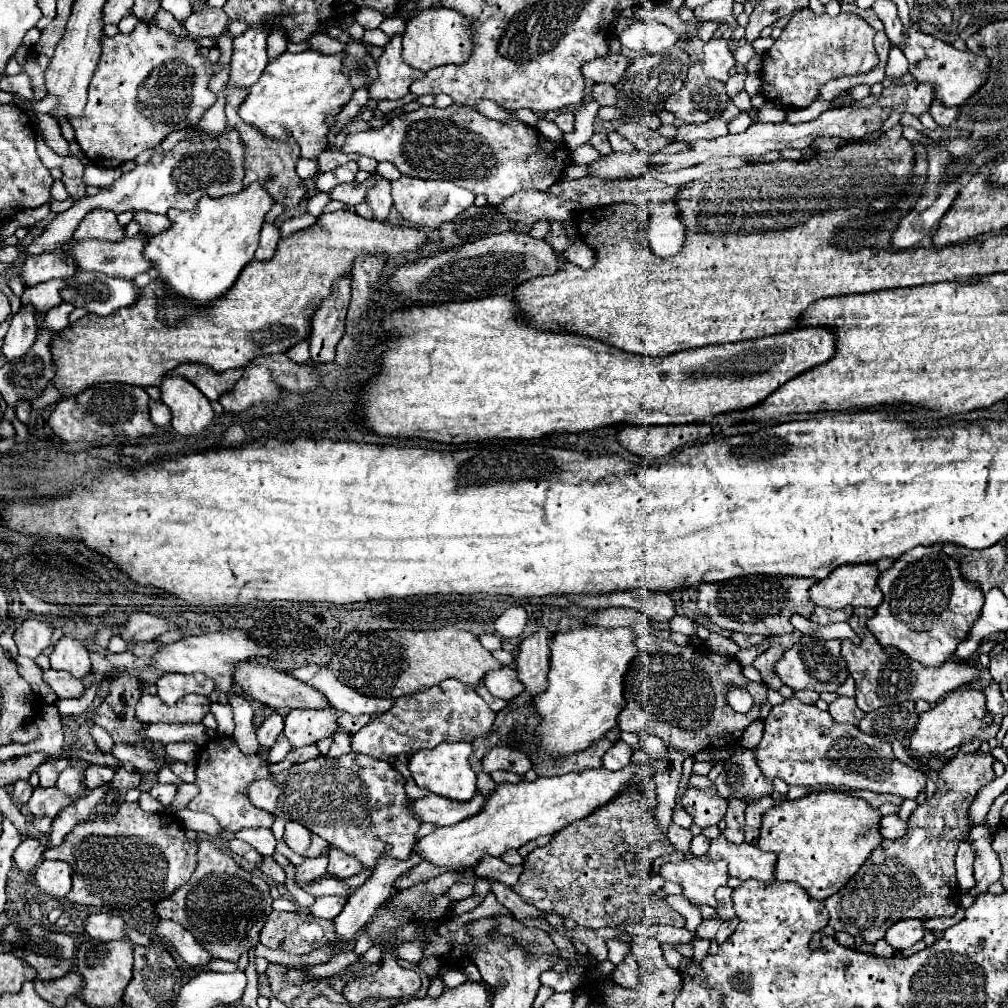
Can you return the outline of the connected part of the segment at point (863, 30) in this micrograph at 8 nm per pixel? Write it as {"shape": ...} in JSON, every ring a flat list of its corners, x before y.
{"shape":[[809,7,795,11,773,49,763,55,763,95,791,109,809,107,819,95,819,87,827,81,867,73,879,63,873,37,875,29,859,15,815,15]]}

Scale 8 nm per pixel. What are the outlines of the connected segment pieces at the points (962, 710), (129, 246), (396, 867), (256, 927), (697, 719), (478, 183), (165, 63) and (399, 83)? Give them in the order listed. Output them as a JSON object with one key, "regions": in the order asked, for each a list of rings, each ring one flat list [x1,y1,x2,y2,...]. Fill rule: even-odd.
{"regions":[[[959,687,959,689,951,691,943,701,939,701,933,709,919,715,917,729,911,737,911,749,919,755,923,755,923,753,941,755,953,747,959,747,961,743,967,743,967,741,973,741,979,737,981,737,981,741,989,741,991,737,997,735,999,725,985,723,983,721,985,715,987,715,987,709,985,709,983,691,971,689,971,687]],[[139,233,139,237,125,237,119,243,105,243,97,239,85,241,67,241,71,253,83,271,99,271,105,275,133,279,135,275,149,271,147,259,143,257,143,249,149,235]],[[411,851,411,857,407,861,399,861,399,859,393,859,393,857,379,857,379,865,375,865,375,869,371,871,371,877,367,877,369,881,363,883,349,899,347,899,347,905,343,907,343,913,339,913,339,917,333,919,335,923,335,929,337,933,341,935,343,941,349,941,355,937,355,933,359,929,363,929,371,917,377,913,377,909,383,905,383,901,387,901,387,897,391,897,391,893,395,891,395,879,401,877,403,873,407,873,407,869,419,865,423,861,423,857,419,857,419,853]],[[199,839,197,843,199,863,193,877,169,899,163,899,155,911,161,919,170,919,183,925,215,959,235,963,243,953,259,943,259,931,273,911,269,885,263,881,263,877,237,867,227,853,209,841]],[[649,637,643,645,625,673,623,695,627,705,617,717,619,729,649,731,667,745,685,751,685,755,739,743,745,727,759,717,759,707,767,701,767,685,745,679,741,665,733,657,705,653,691,645,679,647,659,637],[731,685,745,689,753,697,749,713,737,713,727,703,727,689]],[[451,105,447,109,437,107,421,107,413,113,405,113,393,121,389,121,383,129,369,129,365,133,347,135,347,143,341,147,343,153,359,153,365,157,373,157,377,161,393,163,401,173,421,179,443,179,453,181,459,187,473,191,475,195,483,193,491,205,499,205,505,197,523,191,537,189,547,191,553,183,557,183,571,165,569,149,563,141,551,141,543,133,533,127,519,123,517,119,511,123,493,121,483,117,477,109,467,109,467,105]],[[153,21,137,23,129,35,117,33,115,37,103,37,103,53,99,57,99,65,89,85,89,101,85,107,85,115,79,121,71,121,75,129,75,139,81,145,85,157,95,167,113,169,123,165,125,161,133,161,141,151,161,145,161,141,169,133,195,127,201,121,203,113,217,99,217,95,207,89,211,81,209,73,211,65,205,61,203,55,199,55,199,45,195,41,177,41,171,33,159,29]],[[401,35,393,37,383,55,377,61,379,77,369,87,369,95,375,101,397,101,409,93,409,85,423,77,421,71,409,67,401,57]]]}

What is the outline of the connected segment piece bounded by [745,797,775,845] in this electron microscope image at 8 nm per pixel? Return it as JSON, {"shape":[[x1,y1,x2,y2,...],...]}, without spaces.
{"shape":[[763,797,763,799,751,801,747,805,747,809,745,809,745,815,747,815,747,823,745,823,745,843,757,845,759,829,761,829,761,819,763,819,763,813,769,809,771,803,775,803,771,797]]}

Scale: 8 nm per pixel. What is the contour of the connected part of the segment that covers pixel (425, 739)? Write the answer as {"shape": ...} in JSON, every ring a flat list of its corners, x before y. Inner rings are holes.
{"shape":[[447,679,427,691,397,697,397,711,387,711,375,717,351,737,351,743,353,751,391,763,399,753,411,755,419,749,433,749,445,741,473,741,477,735,487,733,493,727,493,721,495,711,489,709,473,687,467,687,465,683,449,683]]}

